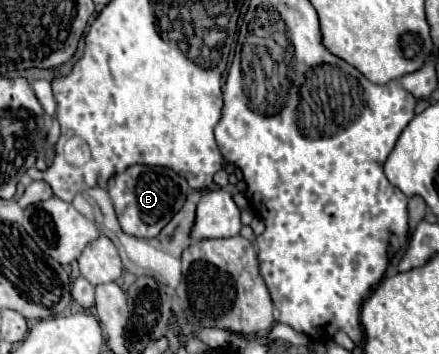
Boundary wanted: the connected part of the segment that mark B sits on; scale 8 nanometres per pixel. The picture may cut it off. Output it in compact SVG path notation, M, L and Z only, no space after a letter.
M132 165L124 173L114 175L106 191L110 195L122 231L138 239L152 239L158 237L160 231L170 223L170 219L182 209L190 187L184 177L180 177L172 169Z

